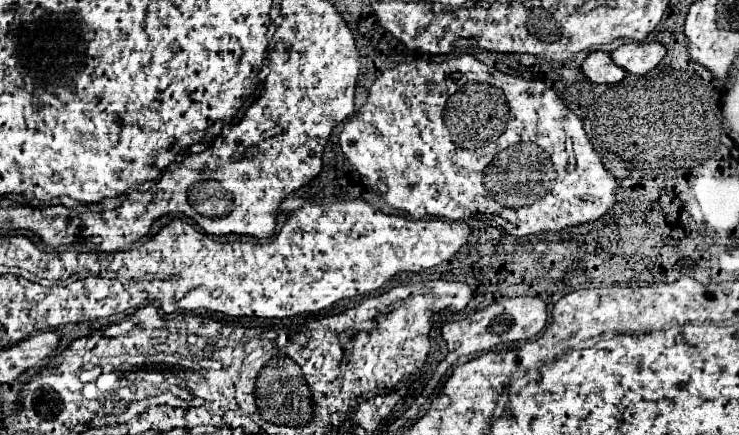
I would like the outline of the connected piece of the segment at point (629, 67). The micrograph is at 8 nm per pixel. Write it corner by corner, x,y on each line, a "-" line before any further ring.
625,43
611,53
611,61
631,75
645,75
657,67
667,49
661,43

